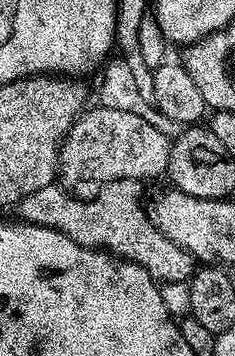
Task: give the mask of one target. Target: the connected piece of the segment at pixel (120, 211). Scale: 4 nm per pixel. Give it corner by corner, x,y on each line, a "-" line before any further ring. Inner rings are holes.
122,178
110,182
108,186
99,191
96,198
77,198
74,194
63,189
62,185
52,184
41,188
41,192
33,192
20,200
17,207
18,217
24,222
32,222
45,228
53,228
69,240
87,246
91,250
105,250
114,254
116,258
143,266
145,272
155,279
156,283
187,282
197,269
197,263
188,250
183,250
173,240
169,239
155,225
152,215
143,211
143,186
144,183
137,178

